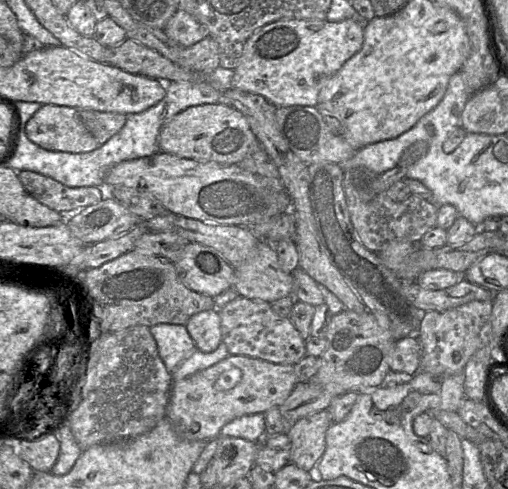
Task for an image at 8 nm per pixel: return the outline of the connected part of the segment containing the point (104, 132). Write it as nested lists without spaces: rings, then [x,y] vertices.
[[[81,109],[78,114],[99,145],[104,144],[118,133],[127,119],[127,115],[122,113],[100,112],[89,109]]]

